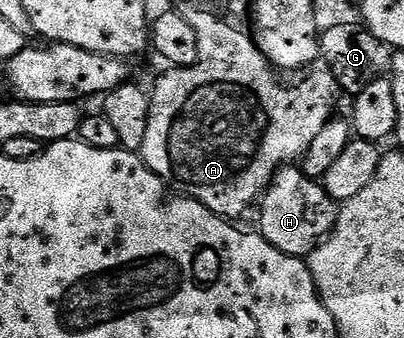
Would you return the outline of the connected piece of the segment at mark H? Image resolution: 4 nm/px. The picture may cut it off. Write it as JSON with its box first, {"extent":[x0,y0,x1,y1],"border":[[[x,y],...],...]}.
{"extent":[260,165,339,257],"border":[[[286,165],[274,173],[273,180],[260,196],[260,207],[260,235],[283,253],[308,257],[333,234],[339,203],[326,193],[318,180],[308,179],[300,166]]]}

